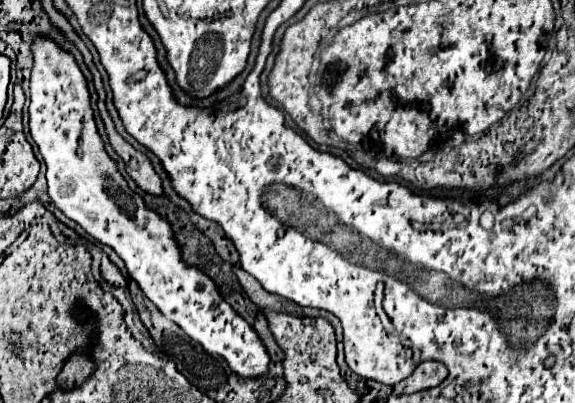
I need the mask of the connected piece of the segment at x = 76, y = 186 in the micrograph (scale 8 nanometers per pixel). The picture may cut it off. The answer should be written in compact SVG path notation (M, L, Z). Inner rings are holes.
M47 37L33 39L31 49L35 65L31 71L29 127L47 165L51 201L91 237L115 249L125 261L129 277L139 283L143 293L167 319L175 321L191 339L201 343L207 353L221 355L241 377L265 373L269 355L257 333L223 301L219 289L203 271L189 267L181 259L169 221L149 211L143 199L117 173L117 165L105 153L97 133L87 81L75 59Z

